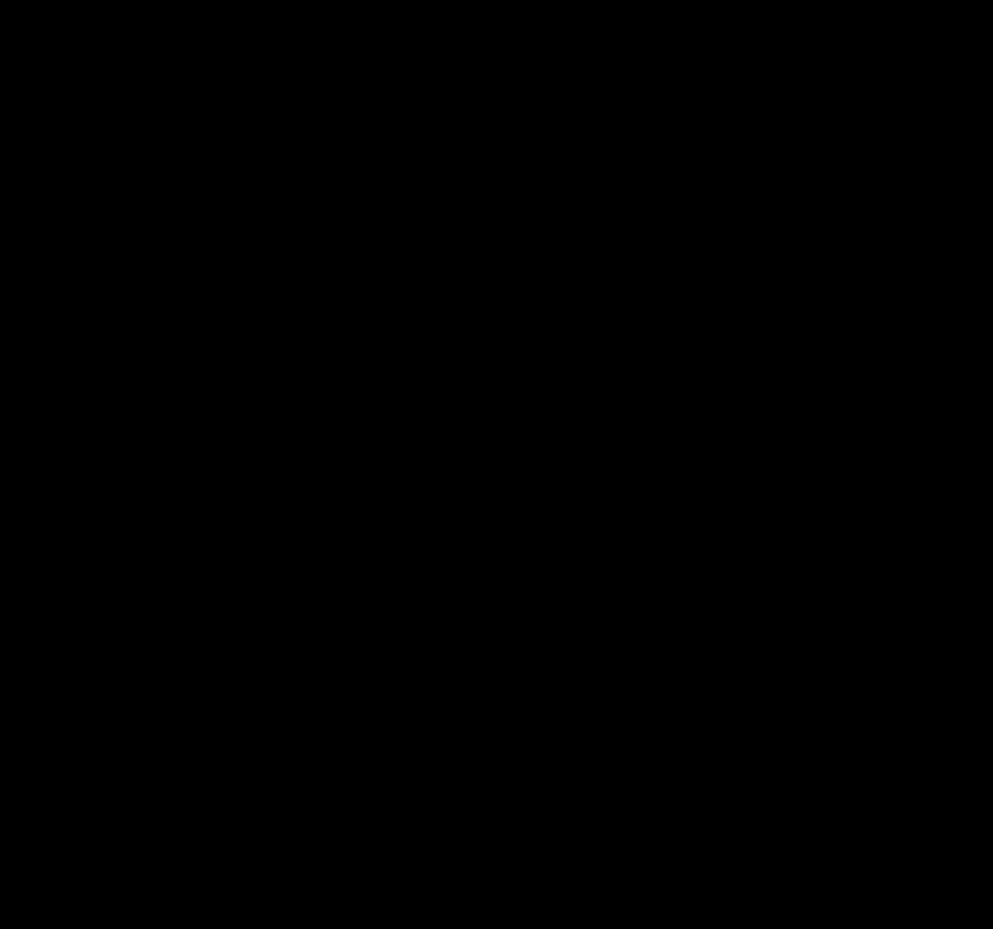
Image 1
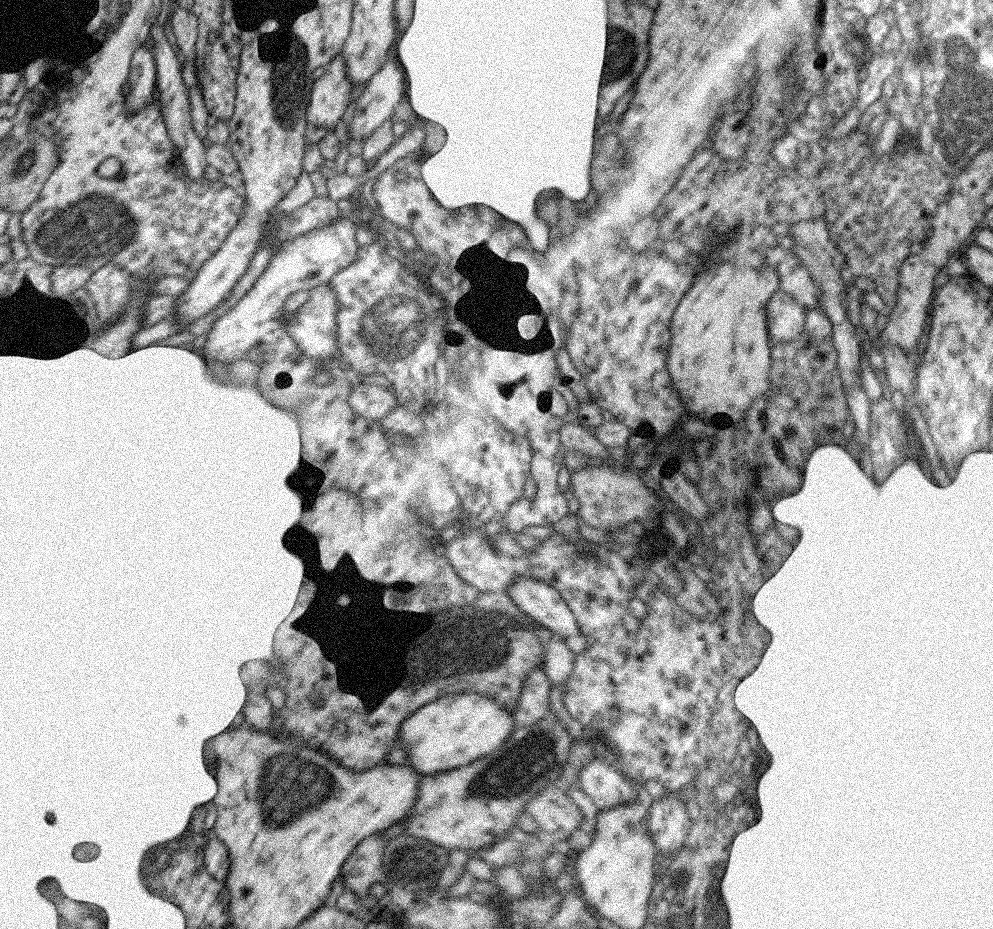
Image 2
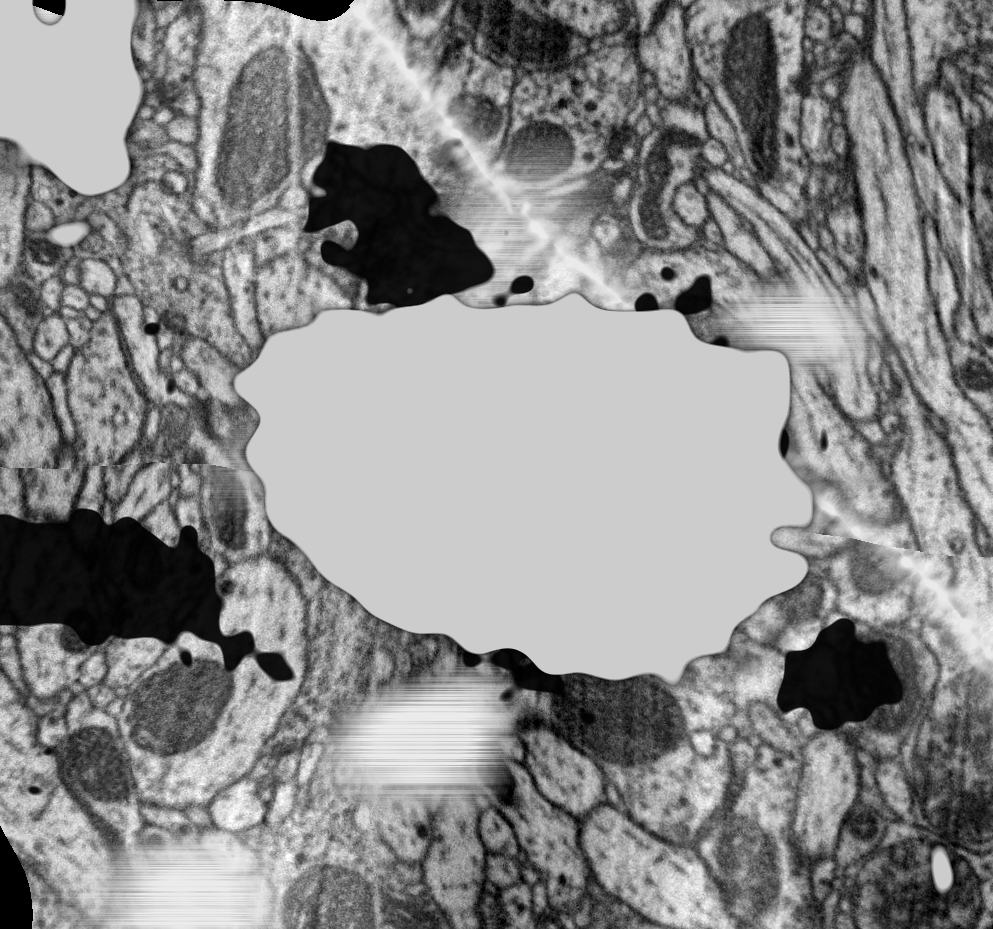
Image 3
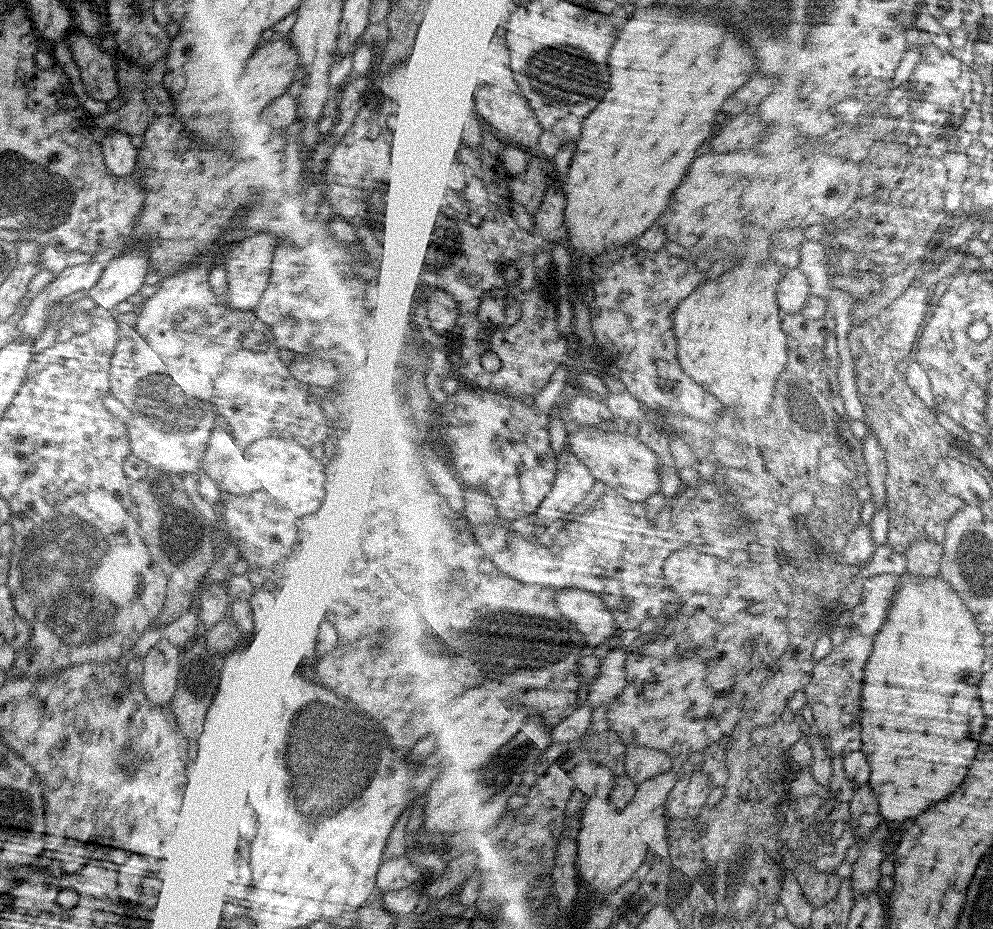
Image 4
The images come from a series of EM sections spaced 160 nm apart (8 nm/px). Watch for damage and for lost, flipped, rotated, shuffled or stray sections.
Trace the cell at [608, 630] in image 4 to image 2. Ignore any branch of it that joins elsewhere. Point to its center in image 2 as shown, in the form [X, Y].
[534, 599]

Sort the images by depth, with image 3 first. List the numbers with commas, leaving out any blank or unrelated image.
3, 2, 4

